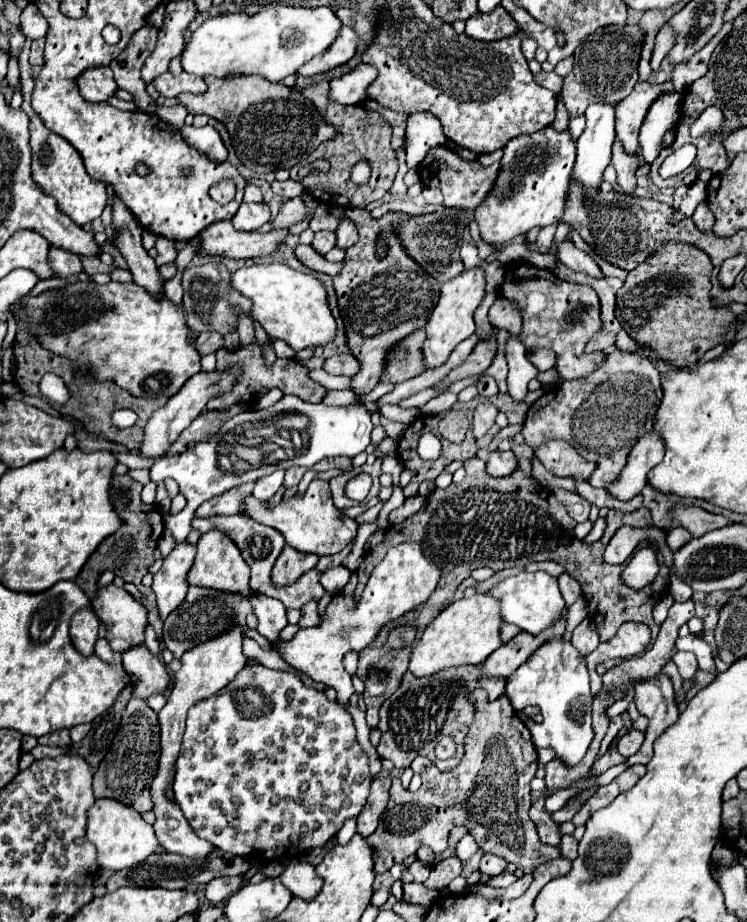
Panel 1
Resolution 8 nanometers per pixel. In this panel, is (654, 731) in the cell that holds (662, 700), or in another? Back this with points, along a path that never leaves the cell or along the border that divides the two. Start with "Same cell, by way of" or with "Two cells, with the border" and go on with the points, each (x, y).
Same cell, by way of (659, 716)

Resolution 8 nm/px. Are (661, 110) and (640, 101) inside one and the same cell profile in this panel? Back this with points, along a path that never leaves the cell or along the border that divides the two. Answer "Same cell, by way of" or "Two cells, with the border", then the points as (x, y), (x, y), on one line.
Two cells, with the border (640, 147), (638, 143), (640, 129), (651, 104), (665, 92), (672, 92), (673, 90)

